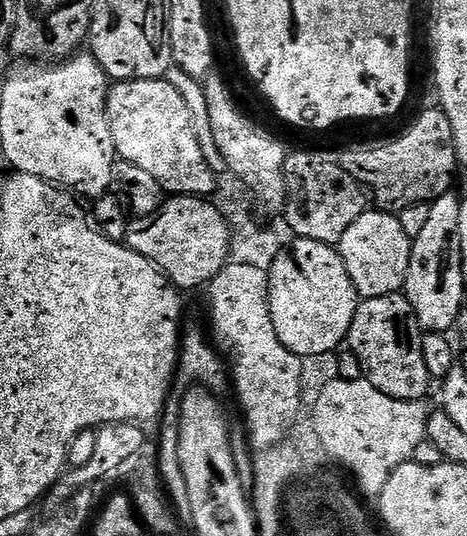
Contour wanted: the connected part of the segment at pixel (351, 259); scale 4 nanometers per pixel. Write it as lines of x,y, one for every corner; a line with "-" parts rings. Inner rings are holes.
367,210
348,226
344,238
336,247
352,278
359,297
371,300
401,293
406,286
410,265
412,237
404,234
404,226
390,210

